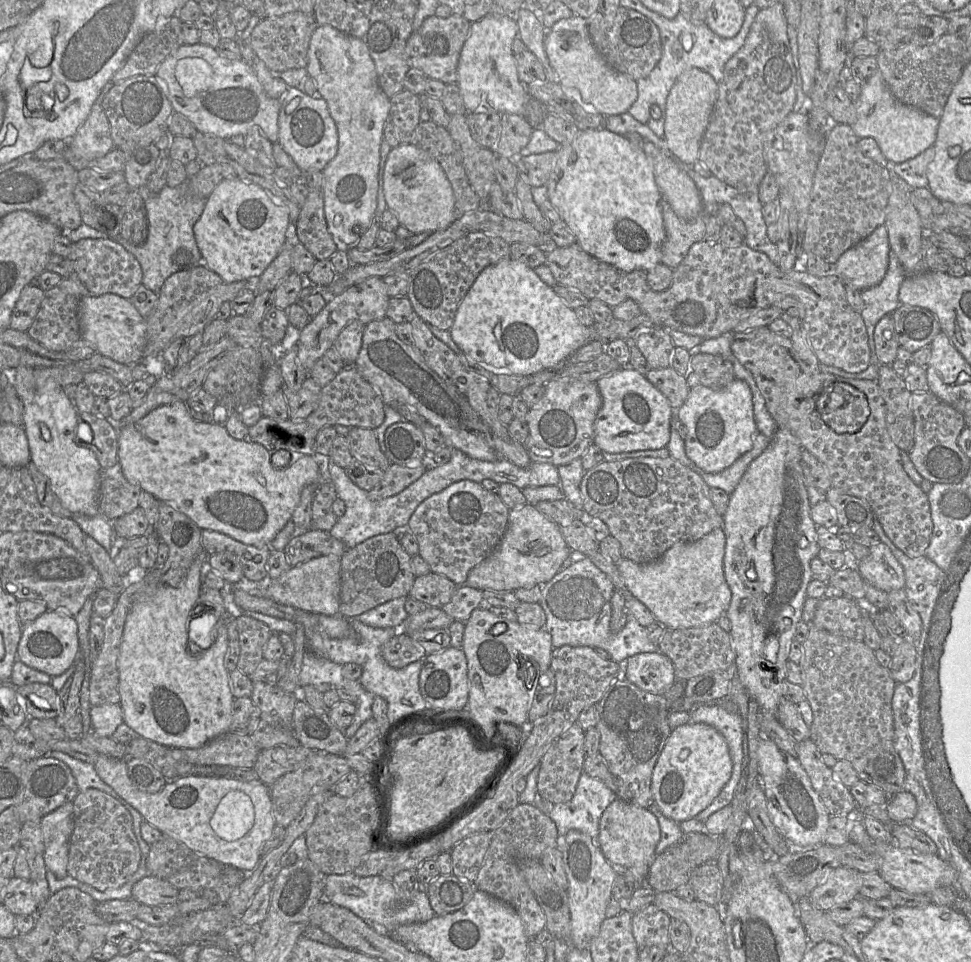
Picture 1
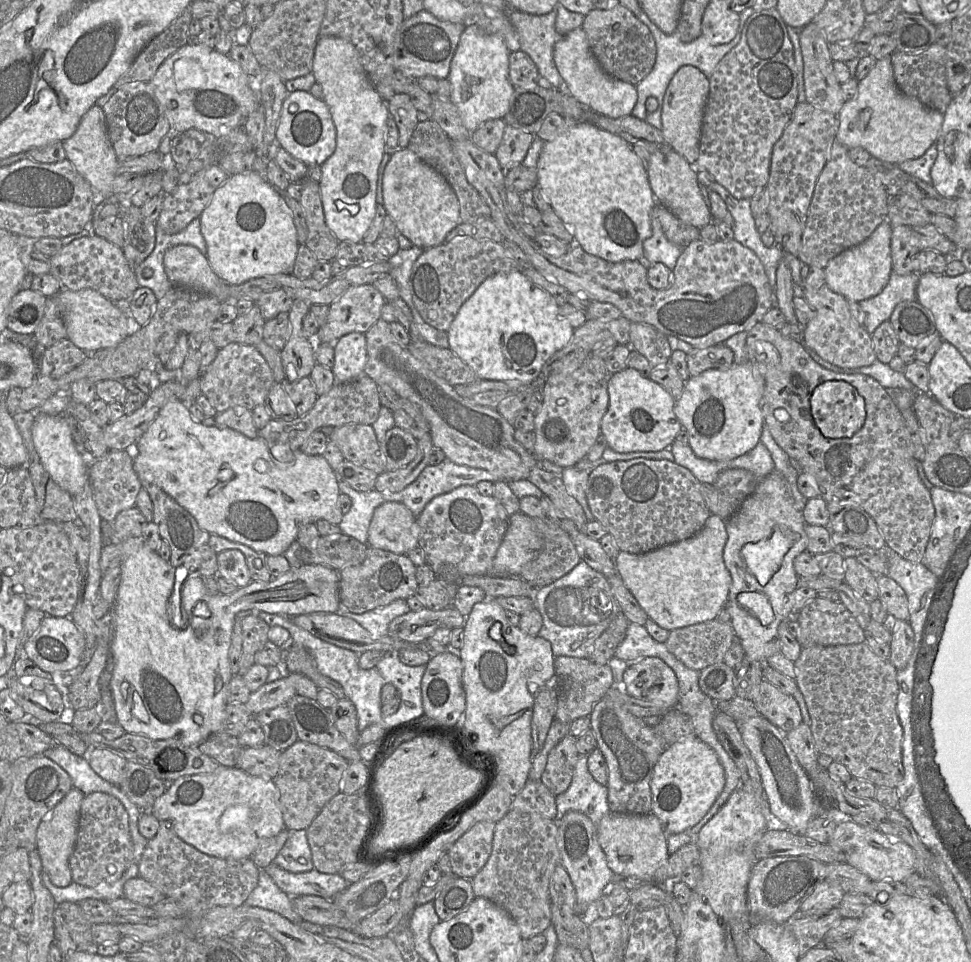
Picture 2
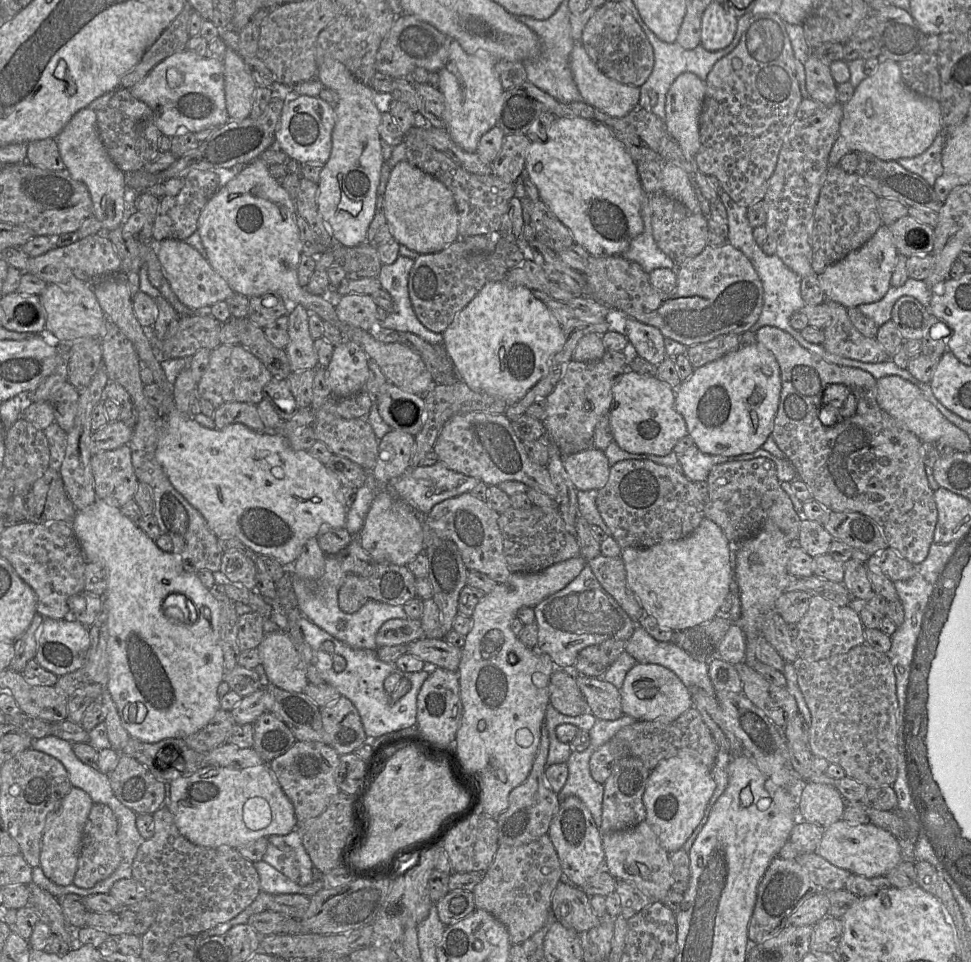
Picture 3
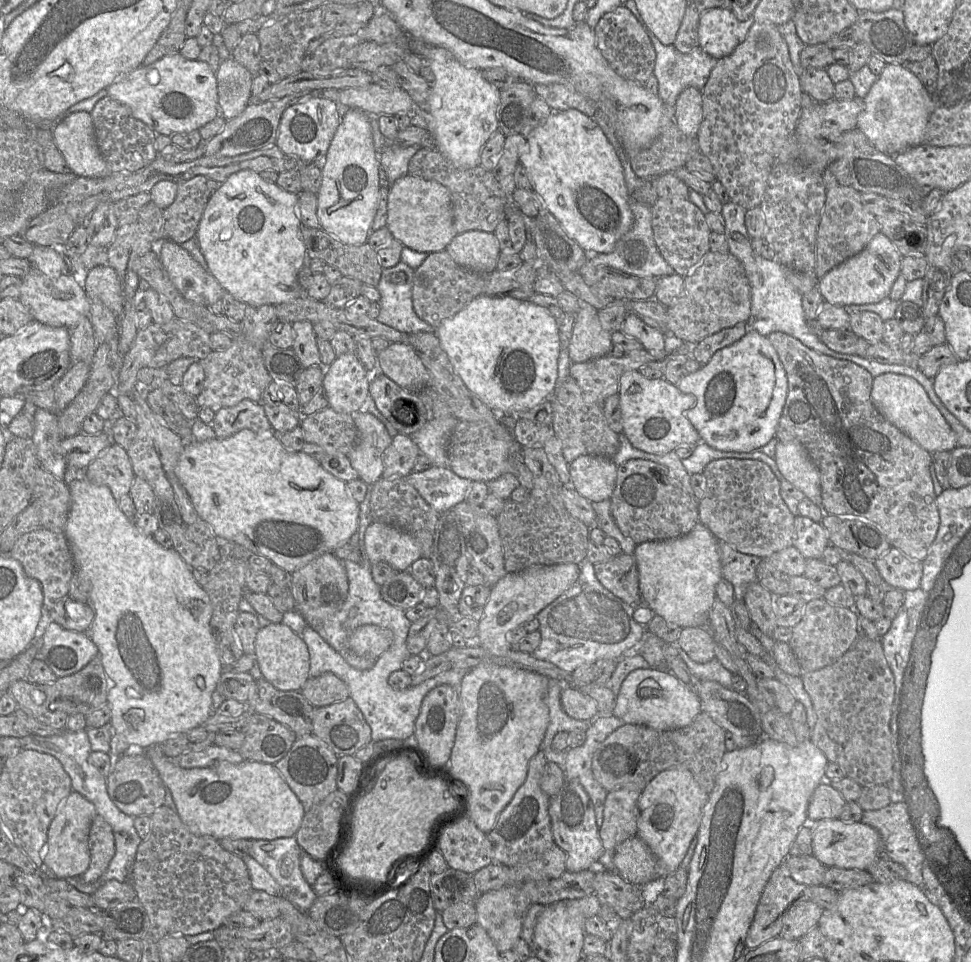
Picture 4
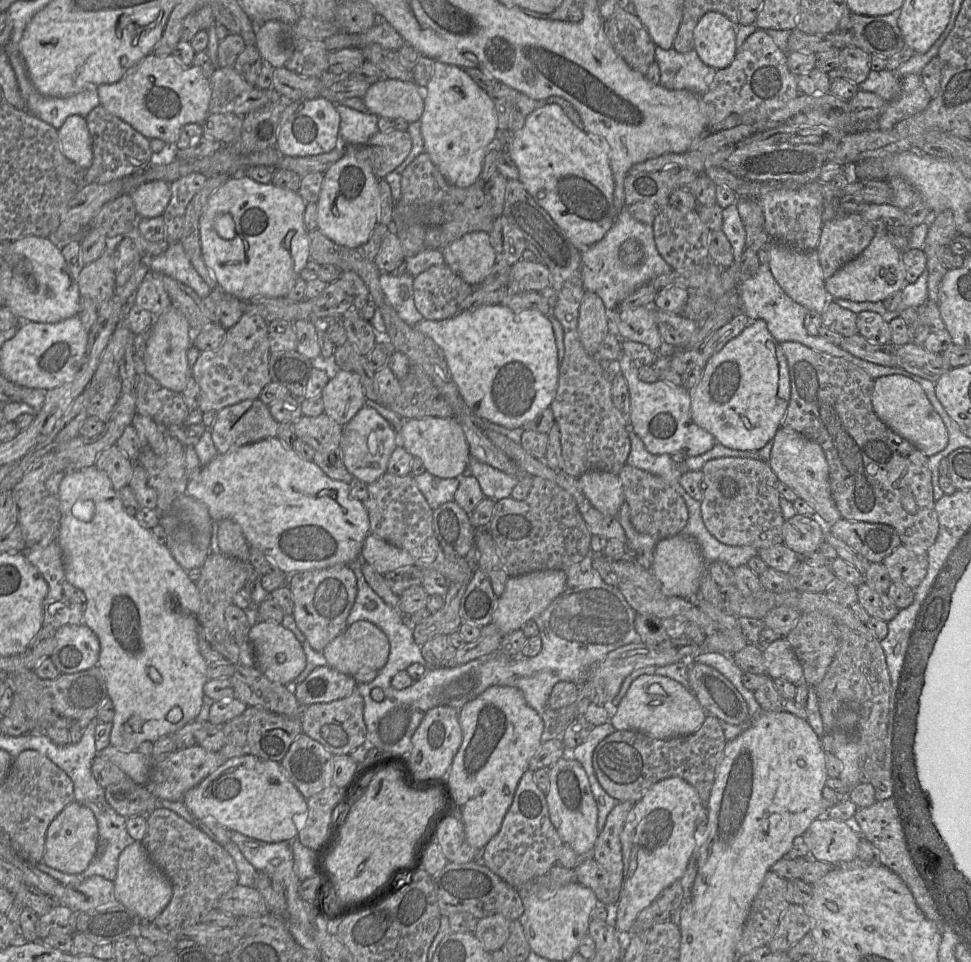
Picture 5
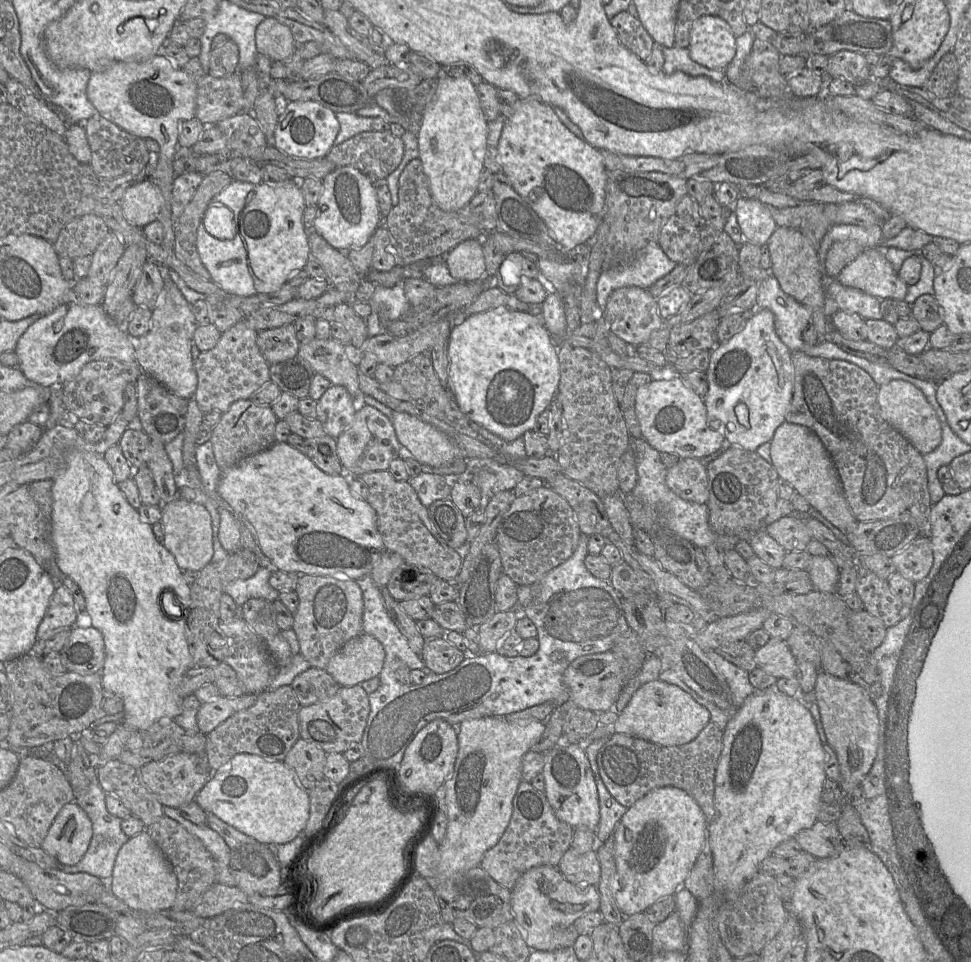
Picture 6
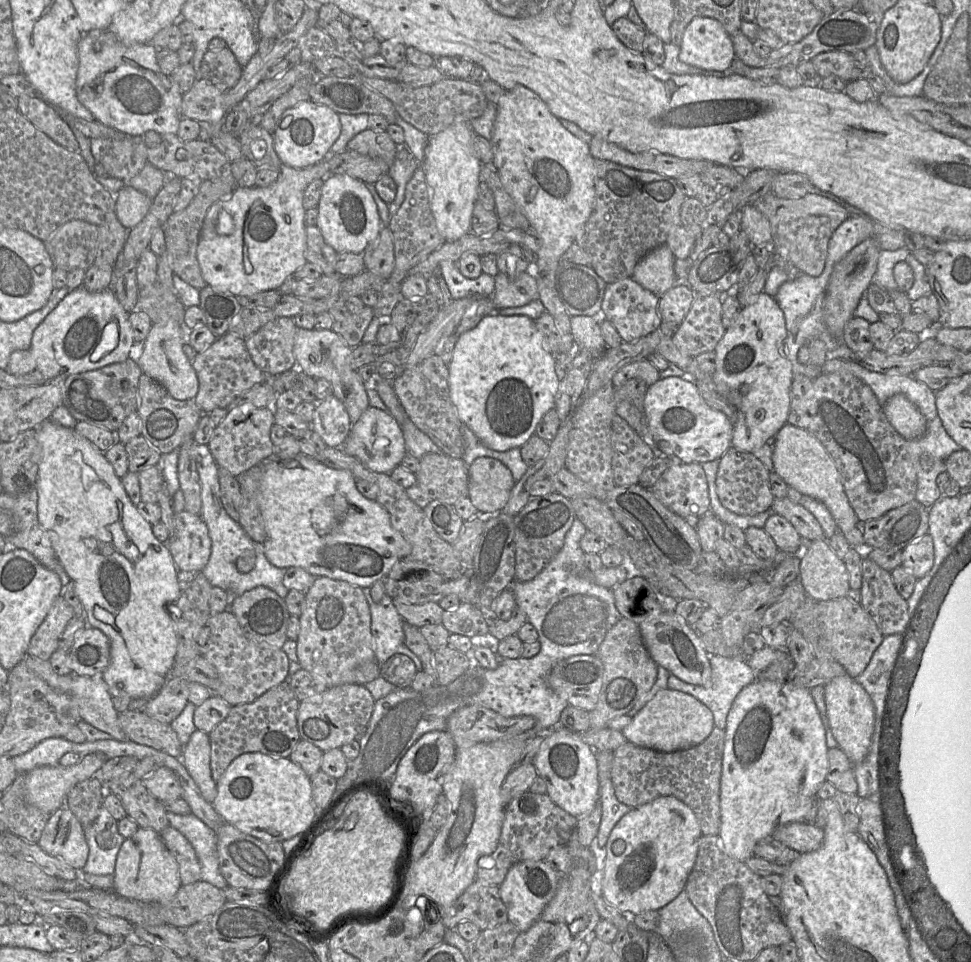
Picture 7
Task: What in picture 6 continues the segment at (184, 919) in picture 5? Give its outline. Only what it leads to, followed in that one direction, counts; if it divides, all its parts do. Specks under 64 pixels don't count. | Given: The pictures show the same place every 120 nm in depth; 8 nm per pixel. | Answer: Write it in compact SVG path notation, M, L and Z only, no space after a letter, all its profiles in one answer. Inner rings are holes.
M165 815L146 827L146 831L171 863L177 876L177 893L171 909L191 911L201 895L215 883L216 863L213 856L196 836Z

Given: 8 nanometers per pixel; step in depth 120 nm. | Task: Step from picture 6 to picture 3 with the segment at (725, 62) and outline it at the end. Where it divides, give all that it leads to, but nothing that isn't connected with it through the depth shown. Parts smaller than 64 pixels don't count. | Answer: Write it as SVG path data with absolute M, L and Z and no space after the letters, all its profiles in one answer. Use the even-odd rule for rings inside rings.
M710 3L702 16L700 44L710 52L728 47L735 36L737 20L723 4Z

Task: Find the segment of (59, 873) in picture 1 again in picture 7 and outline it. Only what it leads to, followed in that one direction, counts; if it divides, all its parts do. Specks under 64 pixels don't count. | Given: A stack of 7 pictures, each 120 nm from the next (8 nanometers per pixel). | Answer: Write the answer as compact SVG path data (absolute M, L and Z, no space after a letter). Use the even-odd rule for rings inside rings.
M65 806L50 815L38 845L76 871L80 871L87 862L89 847L83 827Z

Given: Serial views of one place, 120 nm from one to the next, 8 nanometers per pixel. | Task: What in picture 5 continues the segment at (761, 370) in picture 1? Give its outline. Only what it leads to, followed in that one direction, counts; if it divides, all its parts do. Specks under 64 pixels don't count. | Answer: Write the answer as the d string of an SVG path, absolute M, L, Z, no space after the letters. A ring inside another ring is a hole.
M785 341L780 345L787 358L791 384L789 405L780 427L790 428L822 447L829 465L832 498L842 518L887 524L898 534L902 545L927 551L939 531L929 457L878 418L872 407L875 379L844 358L811 349L795 341ZM904 488L909 488L915 498L914 512L908 512L902 506L901 492Z

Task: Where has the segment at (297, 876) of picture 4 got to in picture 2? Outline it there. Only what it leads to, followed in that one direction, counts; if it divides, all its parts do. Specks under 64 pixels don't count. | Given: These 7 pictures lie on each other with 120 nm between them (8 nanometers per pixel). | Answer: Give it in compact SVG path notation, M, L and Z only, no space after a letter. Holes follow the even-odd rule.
M306 830L289 831L287 841L273 863L294 874L314 869Z

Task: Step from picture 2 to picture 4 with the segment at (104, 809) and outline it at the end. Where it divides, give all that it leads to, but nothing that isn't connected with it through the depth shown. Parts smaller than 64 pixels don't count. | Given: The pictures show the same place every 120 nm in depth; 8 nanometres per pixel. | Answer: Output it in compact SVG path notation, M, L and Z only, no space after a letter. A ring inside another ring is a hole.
M98 814L90 829L89 851L89 867L80 875L80 879L84 883L92 883L97 880L108 868L116 851L112 827Z

